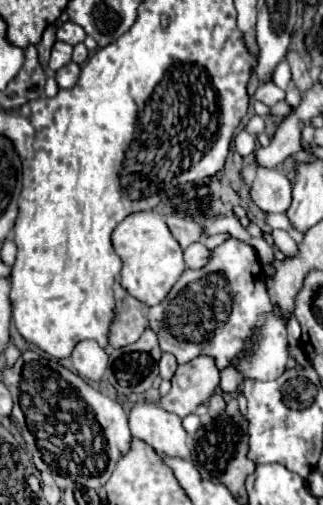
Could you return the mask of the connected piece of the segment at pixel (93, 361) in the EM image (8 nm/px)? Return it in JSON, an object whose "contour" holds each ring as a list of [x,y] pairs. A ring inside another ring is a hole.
{"contour":[[[81,340],[71,352],[73,368],[81,378],[99,382],[107,368],[107,352],[95,340]]]}

